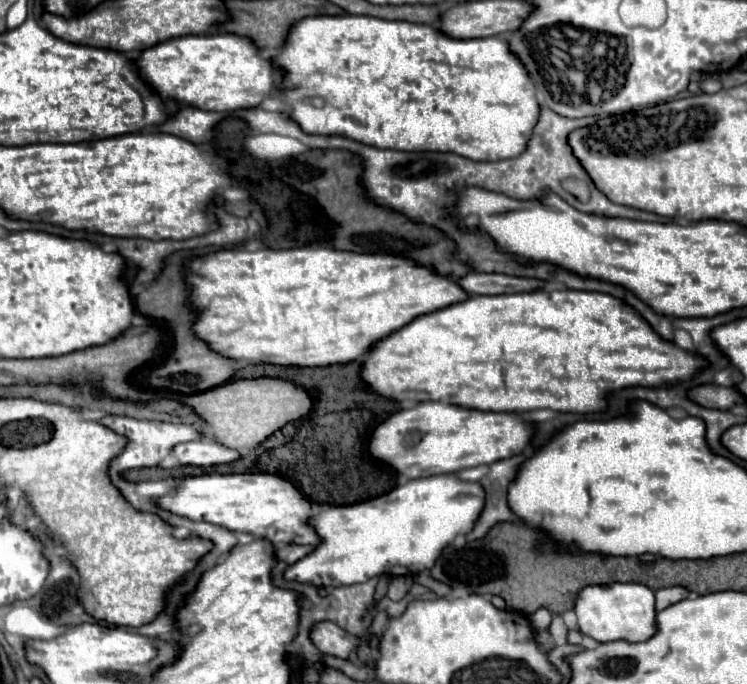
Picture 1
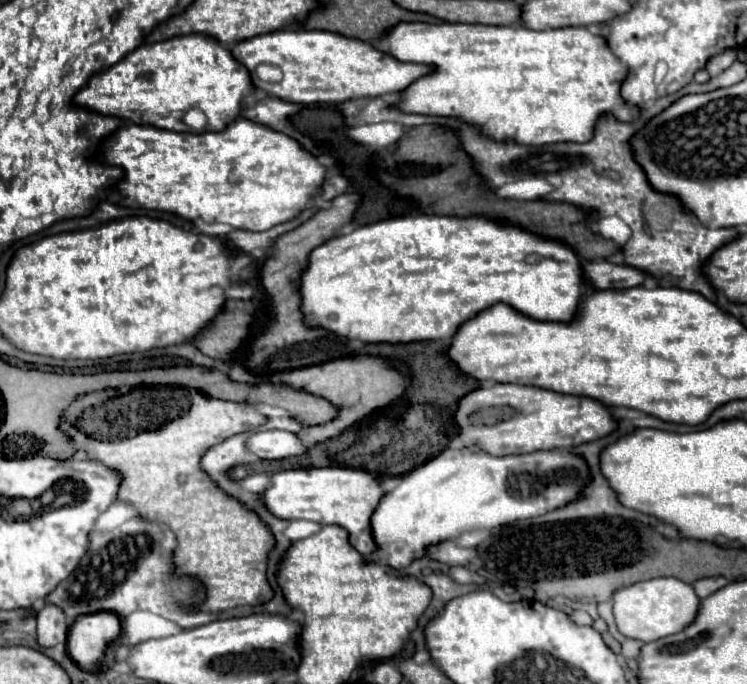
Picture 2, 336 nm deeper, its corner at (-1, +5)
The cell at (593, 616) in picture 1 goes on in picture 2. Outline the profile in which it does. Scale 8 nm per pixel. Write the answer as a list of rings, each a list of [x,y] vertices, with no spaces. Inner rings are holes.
[[[653,578],[615,592],[613,612],[621,634],[641,642],[655,642],[659,638],[677,634],[685,630],[689,624],[693,624],[697,618],[699,602],[701,600],[691,584],[681,582],[677,578]]]

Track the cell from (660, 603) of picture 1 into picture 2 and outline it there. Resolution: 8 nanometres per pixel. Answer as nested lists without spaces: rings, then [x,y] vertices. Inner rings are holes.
[[[719,576],[719,578],[703,578],[703,580],[697,580],[693,586],[695,586],[697,596],[703,600],[703,598],[711,596],[713,592],[717,592],[719,588],[723,588],[727,584],[729,584],[729,580],[723,578],[723,576]]]

